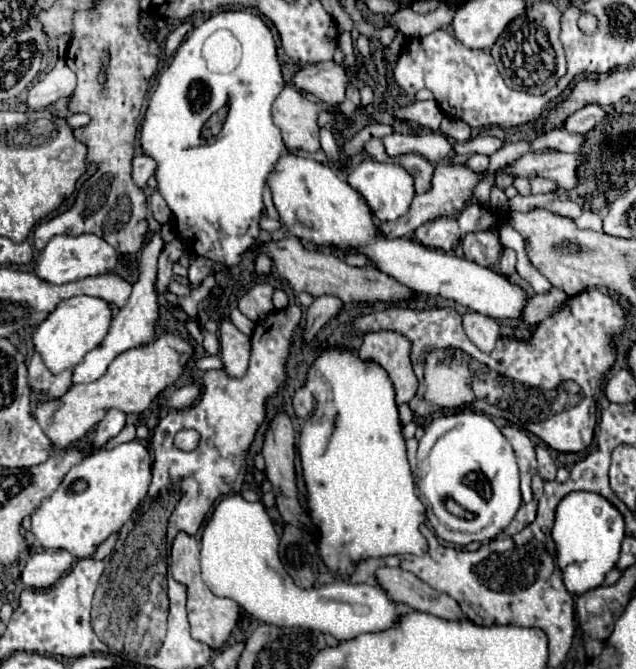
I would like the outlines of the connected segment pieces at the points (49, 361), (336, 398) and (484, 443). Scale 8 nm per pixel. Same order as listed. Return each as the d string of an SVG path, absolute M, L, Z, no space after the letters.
M73 296L57 304L57 308L35 328L33 332L33 348L41 354L49 372L59 374L63 370L71 370L81 364L83 356L99 346L111 326L111 310L109 304L101 298L91 296Z
M329 348L313 362L307 384L297 390L293 408L299 416L309 416L313 406L319 412L319 422L305 422L299 436L299 454L303 466L303 478L309 494L309 510L313 522L319 526L319 556L335 576L349 576L355 564L391 554L415 554L427 552L427 540L419 532L419 524L425 520L425 506L415 496L413 476L409 470L405 440L401 434L401 422L397 416L395 390L387 372L375 362L361 362L349 350Z
M465 410L465 412L459 412L459 414L435 418L425 428L423 438L419 440L417 456L419 456L419 464L417 464L419 492L423 492L421 494L423 502L427 506L431 506L433 512L435 512L437 502L445 502L445 498L453 498L457 504L461 504L469 512L469 518L447 516L449 522L451 522L451 524L443 522L447 528L459 530L459 532L477 532L477 534L483 534L483 538L493 540L515 518L515 514L517 514L517 510L523 502L521 500L521 490L519 490L519 468L517 468L511 444L505 440L501 430L493 424L493 420L489 416L485 416L481 412Z

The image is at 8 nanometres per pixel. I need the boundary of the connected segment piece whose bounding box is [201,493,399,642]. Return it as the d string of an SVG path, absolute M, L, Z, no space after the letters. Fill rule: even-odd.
M233 493L225 496L213 510L213 516L209 518L207 526L203 528L201 536L201 568L203 568L203 582L209 586L209 590L215 596L225 596L235 600L245 612L249 612L253 618L283 626L283 628L313 628L323 634L335 636L341 640L351 640L353 636L361 636L365 632L383 632L385 628L391 628L399 614L395 610L395 602L377 586L369 584L351 584L345 580L337 580L333 584L321 586L317 590L303 590L299 588L291 576L285 572L278 555L279 537L275 525L271 522L265 506L261 502L247 502L241 498L240 493ZM349 604L363 604L369 606L365 610L349 610Z

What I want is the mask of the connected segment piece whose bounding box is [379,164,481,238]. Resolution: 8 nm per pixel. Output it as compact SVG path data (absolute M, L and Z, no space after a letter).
M441 164L435 168L435 174L433 174L433 188L427 192L427 194L421 194L421 196L415 196L411 208L409 208L409 214L401 216L399 220L395 222L381 222L379 228L381 228L381 234L387 236L387 238L401 238L401 236L409 236L415 228L419 228L421 224L425 224L427 220L433 220L437 216L447 216L447 214L455 214L459 212L473 196L473 186L479 182L479 174L471 172L469 168L465 168L463 164Z

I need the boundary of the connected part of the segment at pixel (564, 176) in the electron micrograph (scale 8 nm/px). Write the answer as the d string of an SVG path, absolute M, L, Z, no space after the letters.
M543 152L543 154L527 154L519 158L509 172L515 176L523 178L551 178L559 182L563 190L573 190L579 184L579 174L577 168L583 162L583 156L579 154L563 154L563 152Z

